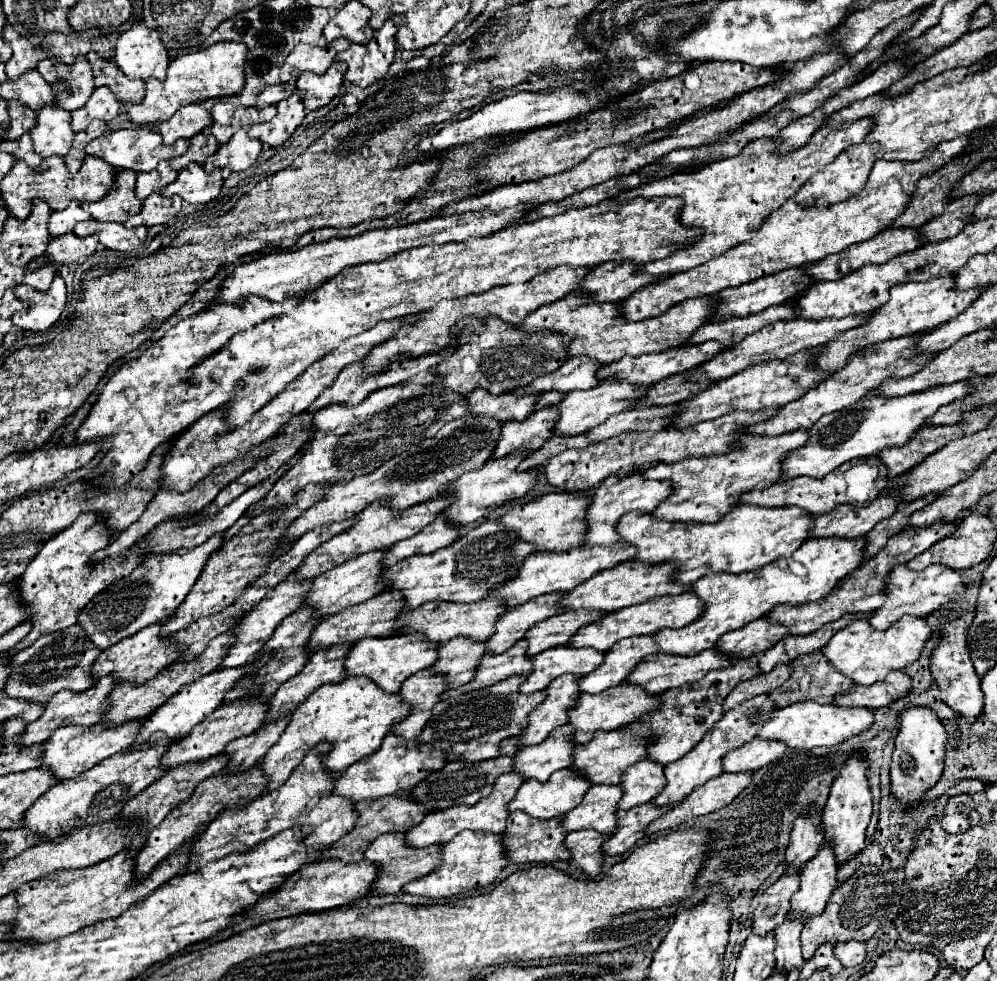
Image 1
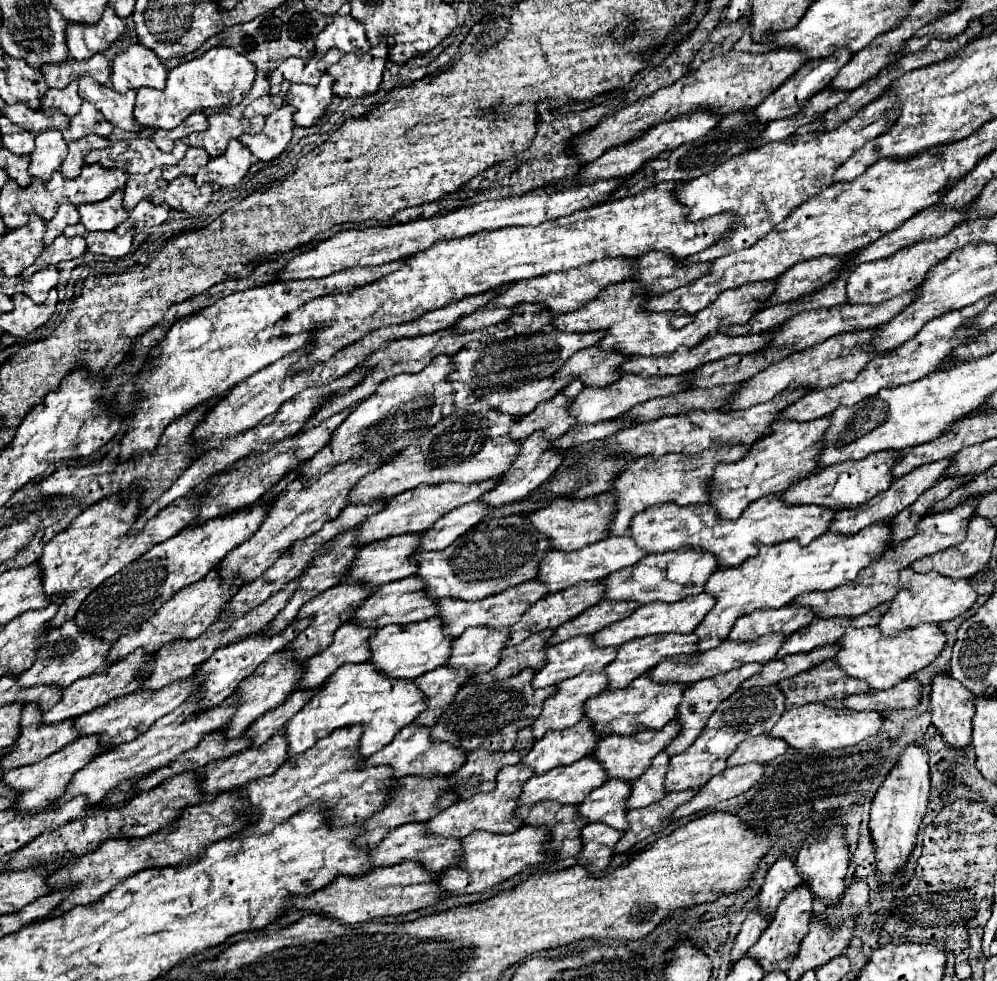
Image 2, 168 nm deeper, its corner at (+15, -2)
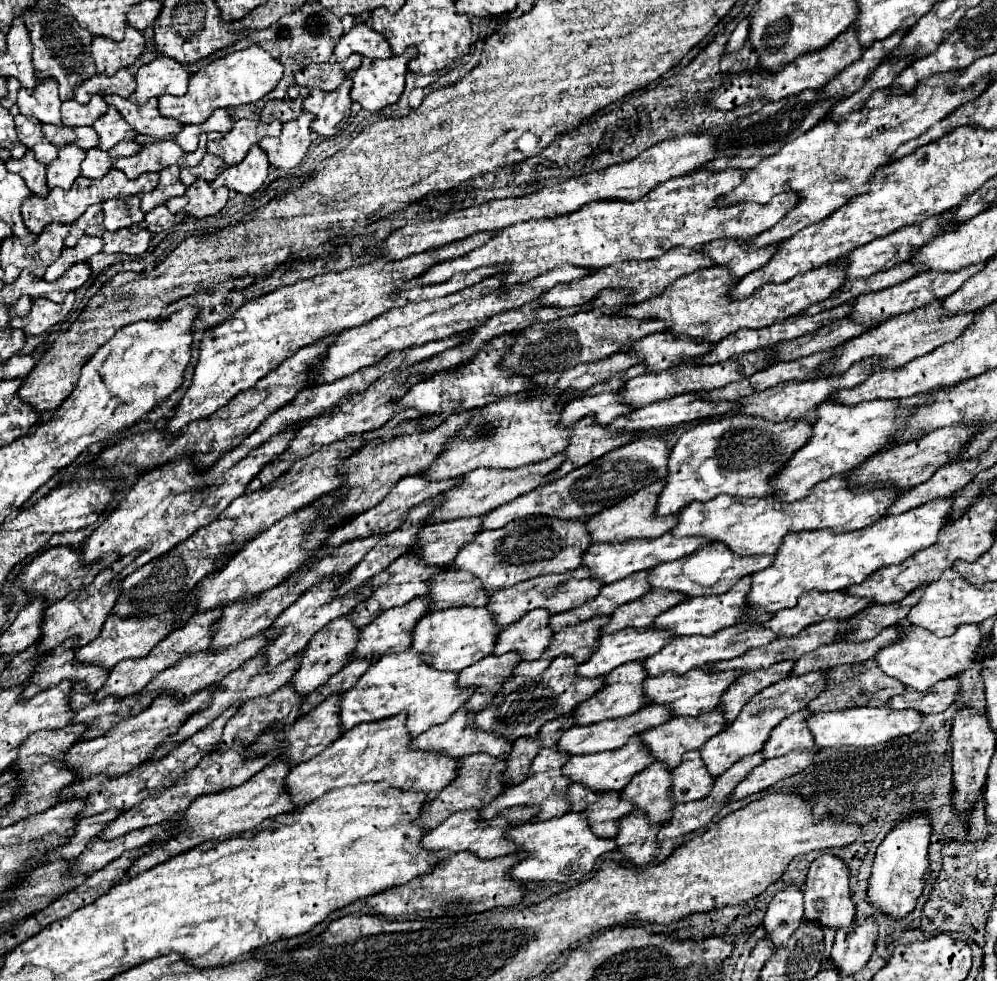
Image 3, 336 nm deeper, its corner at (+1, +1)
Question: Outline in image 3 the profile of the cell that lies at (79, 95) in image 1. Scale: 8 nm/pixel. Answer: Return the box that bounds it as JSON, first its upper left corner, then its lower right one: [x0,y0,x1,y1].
[61,95,107,127]

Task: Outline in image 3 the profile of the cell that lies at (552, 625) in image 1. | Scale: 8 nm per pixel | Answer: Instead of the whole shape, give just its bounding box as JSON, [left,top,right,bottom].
[603,589,685,633]

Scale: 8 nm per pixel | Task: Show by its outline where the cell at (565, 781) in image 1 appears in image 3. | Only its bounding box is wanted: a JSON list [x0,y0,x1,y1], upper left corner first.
[563,735,655,791]

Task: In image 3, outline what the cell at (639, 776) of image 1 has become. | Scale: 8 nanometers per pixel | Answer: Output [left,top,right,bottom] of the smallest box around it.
[673,753,715,803]

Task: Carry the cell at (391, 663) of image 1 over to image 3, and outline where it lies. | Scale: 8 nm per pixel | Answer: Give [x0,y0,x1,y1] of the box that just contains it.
[413,607,503,673]

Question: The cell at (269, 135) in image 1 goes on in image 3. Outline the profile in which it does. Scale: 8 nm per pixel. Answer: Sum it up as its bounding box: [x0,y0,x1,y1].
[259,111,315,169]

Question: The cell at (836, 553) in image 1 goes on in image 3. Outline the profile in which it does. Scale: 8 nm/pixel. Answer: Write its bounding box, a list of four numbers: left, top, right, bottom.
[749,495,955,611]

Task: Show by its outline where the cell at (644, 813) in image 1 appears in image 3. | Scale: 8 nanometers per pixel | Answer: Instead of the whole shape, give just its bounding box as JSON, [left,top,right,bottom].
[657,753,765,841]

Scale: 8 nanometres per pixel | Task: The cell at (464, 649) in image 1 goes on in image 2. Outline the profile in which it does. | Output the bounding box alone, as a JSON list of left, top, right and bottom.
[447,628,509,676]

